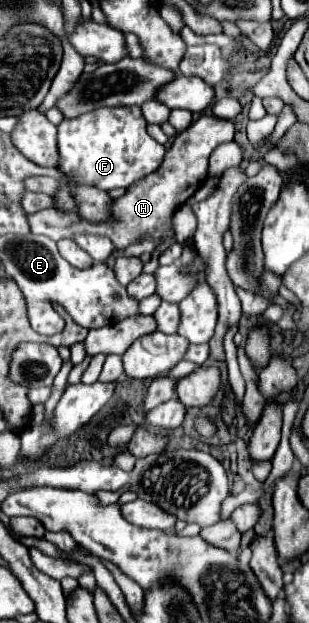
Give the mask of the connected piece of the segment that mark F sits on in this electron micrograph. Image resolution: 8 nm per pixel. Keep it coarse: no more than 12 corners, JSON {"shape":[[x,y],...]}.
{"shape":[[101,107],[57,125],[53,207],[73,183],[127,189],[165,145],[139,107]]}

